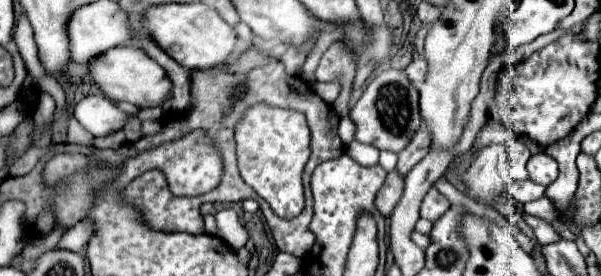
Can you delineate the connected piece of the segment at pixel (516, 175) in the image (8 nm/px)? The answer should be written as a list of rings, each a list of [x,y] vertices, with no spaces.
[[[512,138],[506,142],[508,146],[508,164],[510,164],[510,178],[514,182],[522,182],[528,180],[528,172],[526,172],[526,162],[530,158],[528,148],[524,146],[524,142],[520,138]]]

